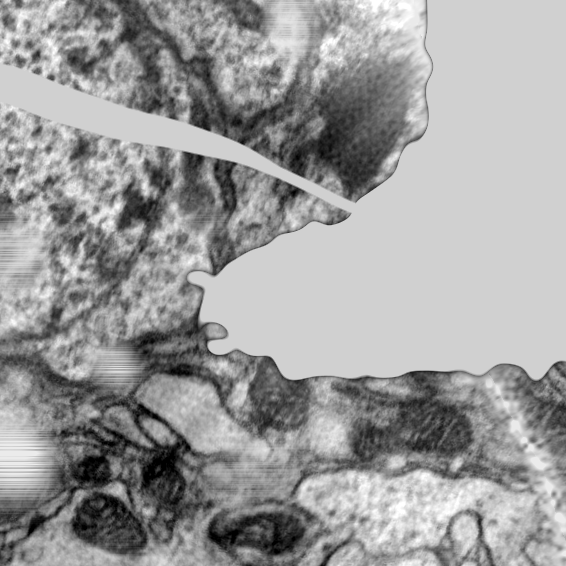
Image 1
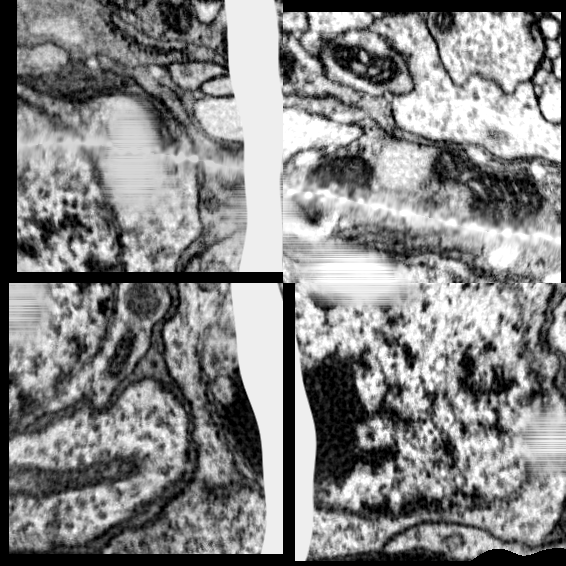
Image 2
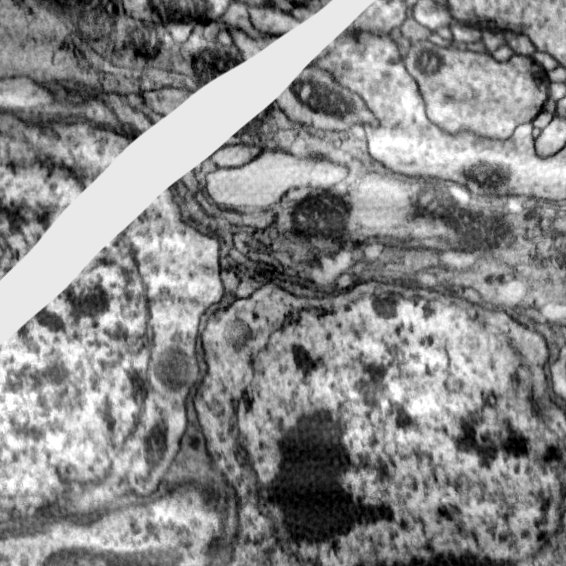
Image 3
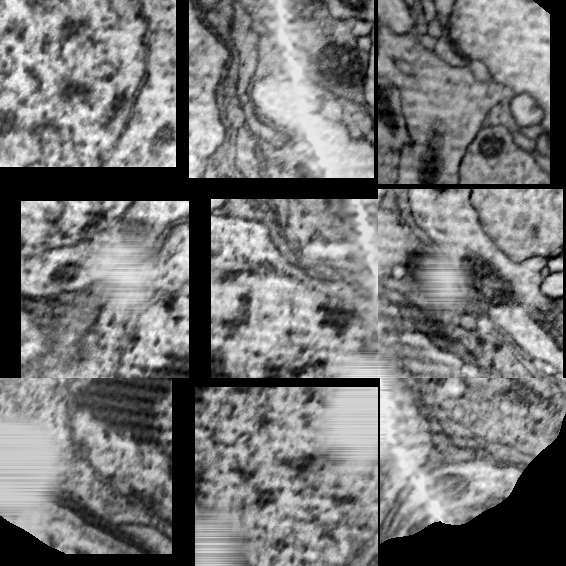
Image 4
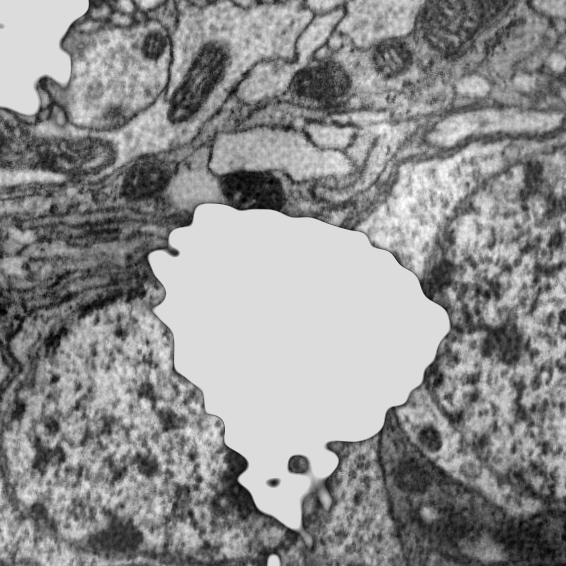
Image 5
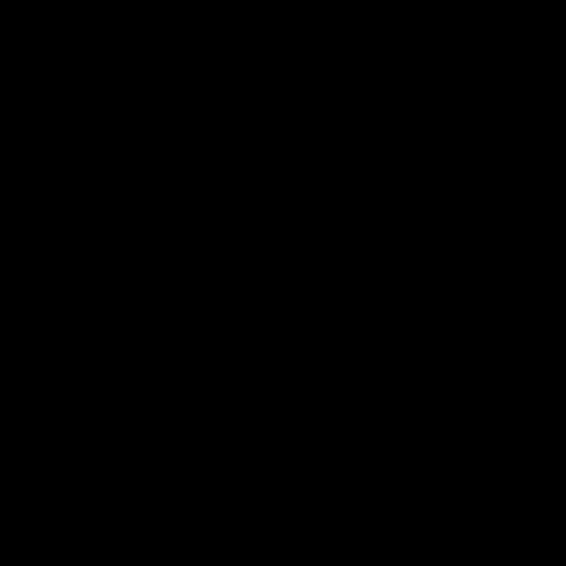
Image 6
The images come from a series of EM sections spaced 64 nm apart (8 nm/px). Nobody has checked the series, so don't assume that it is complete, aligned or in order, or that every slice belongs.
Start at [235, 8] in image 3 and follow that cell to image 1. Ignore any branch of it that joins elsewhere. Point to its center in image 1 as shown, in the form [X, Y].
[161, 530]

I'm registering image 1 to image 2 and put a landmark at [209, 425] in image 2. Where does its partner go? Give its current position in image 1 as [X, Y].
[311, 89]

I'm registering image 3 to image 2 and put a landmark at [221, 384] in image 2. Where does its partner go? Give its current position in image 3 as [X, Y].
[266, 455]

